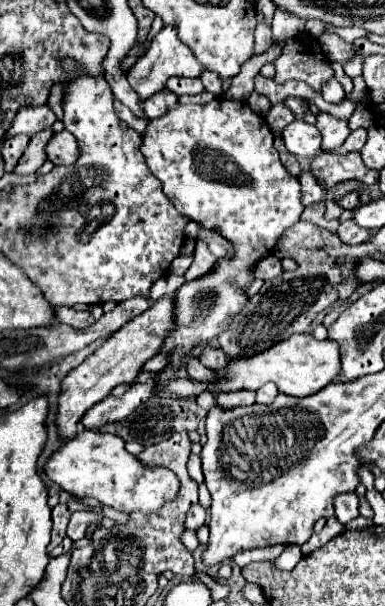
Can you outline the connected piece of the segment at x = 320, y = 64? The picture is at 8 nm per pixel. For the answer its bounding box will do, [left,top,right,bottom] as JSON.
[273,34,335,92]

